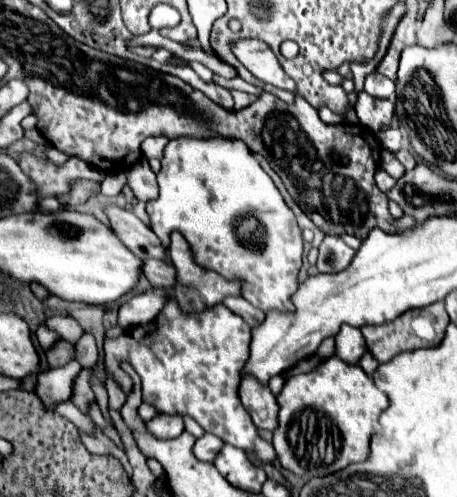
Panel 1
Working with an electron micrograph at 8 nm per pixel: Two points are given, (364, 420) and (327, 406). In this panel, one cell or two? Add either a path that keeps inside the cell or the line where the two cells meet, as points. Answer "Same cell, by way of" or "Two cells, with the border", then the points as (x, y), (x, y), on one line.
Same cell, by way of (344, 417)

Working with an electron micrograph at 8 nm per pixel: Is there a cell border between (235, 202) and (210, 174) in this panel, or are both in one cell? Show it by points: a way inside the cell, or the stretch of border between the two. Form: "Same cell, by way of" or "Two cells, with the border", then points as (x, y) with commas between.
Same cell, by way of (221, 187)

